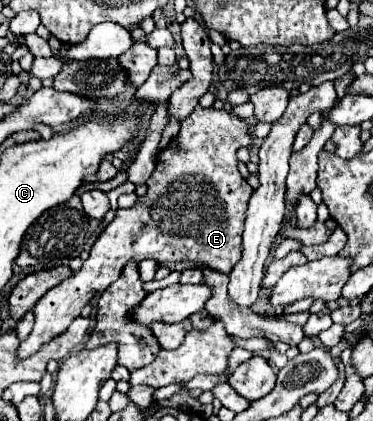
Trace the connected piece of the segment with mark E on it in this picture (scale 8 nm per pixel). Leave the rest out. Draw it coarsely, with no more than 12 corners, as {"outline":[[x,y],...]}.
{"outline":[[196,106],[70,278],[28,358],[130,260],[230,274],[252,188],[248,124]]}

